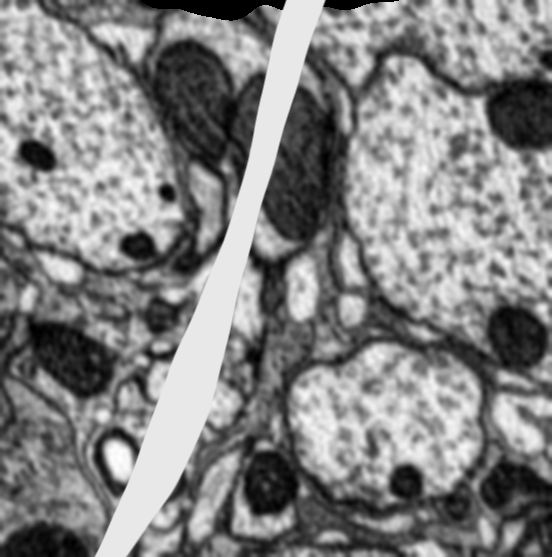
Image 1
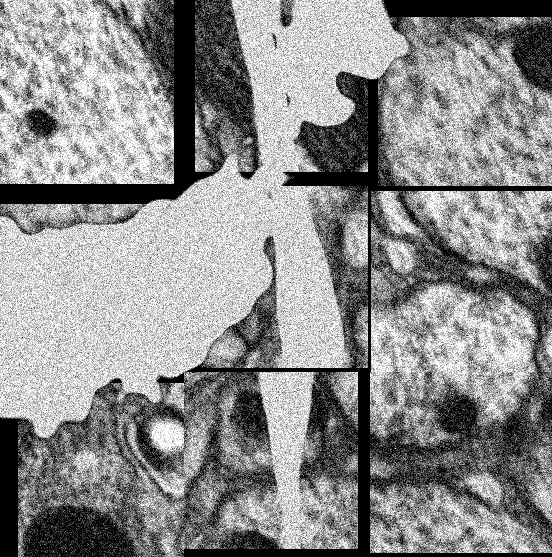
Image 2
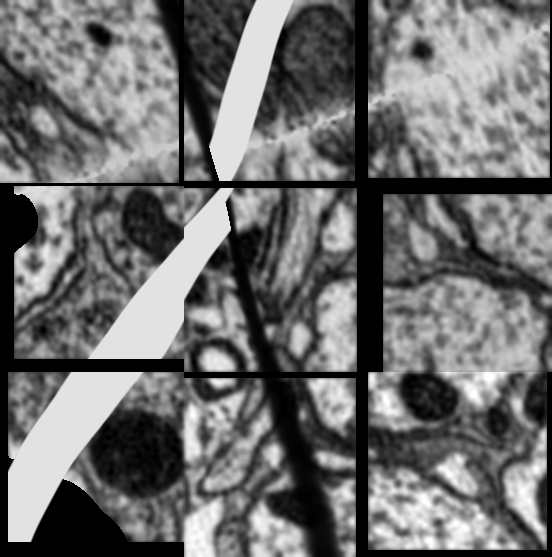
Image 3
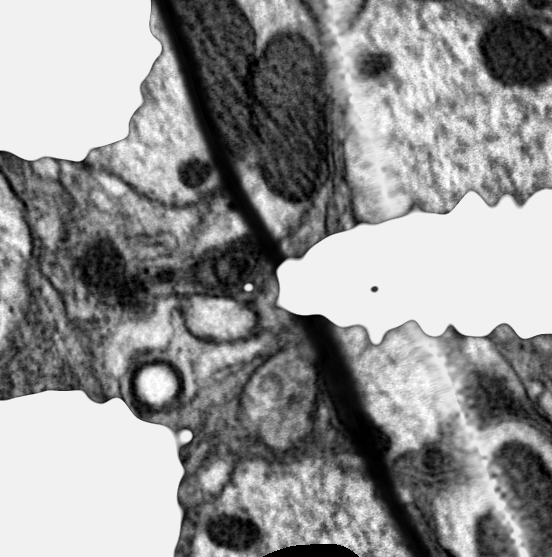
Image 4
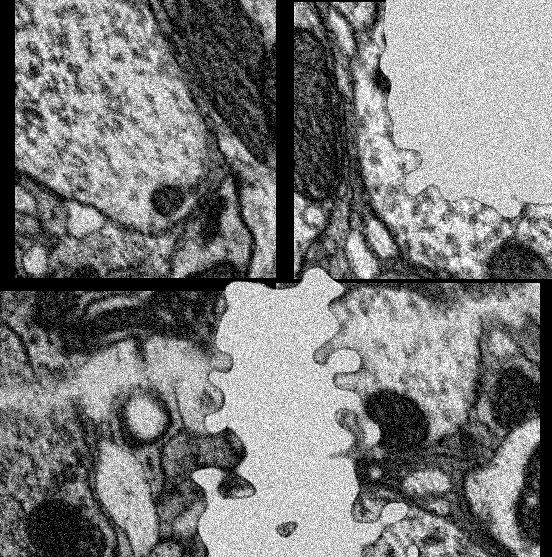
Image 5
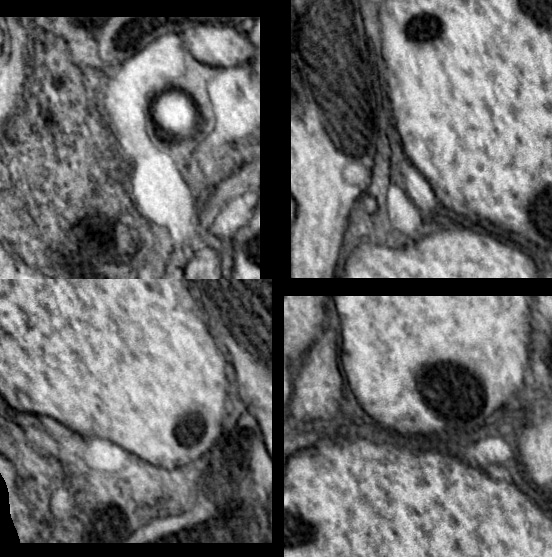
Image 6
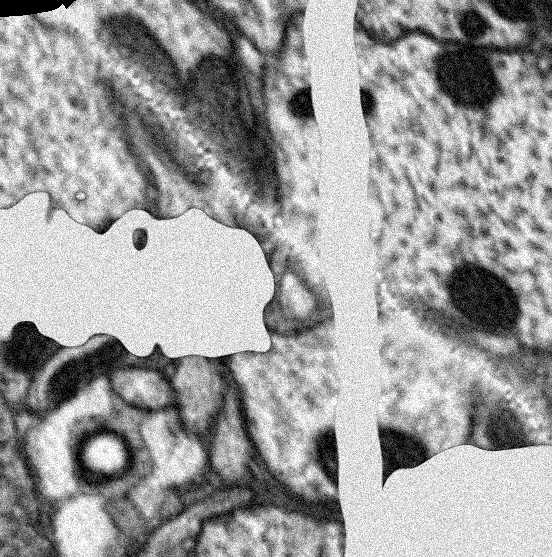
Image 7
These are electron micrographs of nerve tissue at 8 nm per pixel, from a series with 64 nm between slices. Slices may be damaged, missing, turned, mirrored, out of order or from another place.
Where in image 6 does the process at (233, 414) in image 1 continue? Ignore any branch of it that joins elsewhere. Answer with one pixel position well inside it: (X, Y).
(223, 47)

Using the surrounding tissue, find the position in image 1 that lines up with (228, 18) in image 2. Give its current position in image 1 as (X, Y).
(204, 69)

